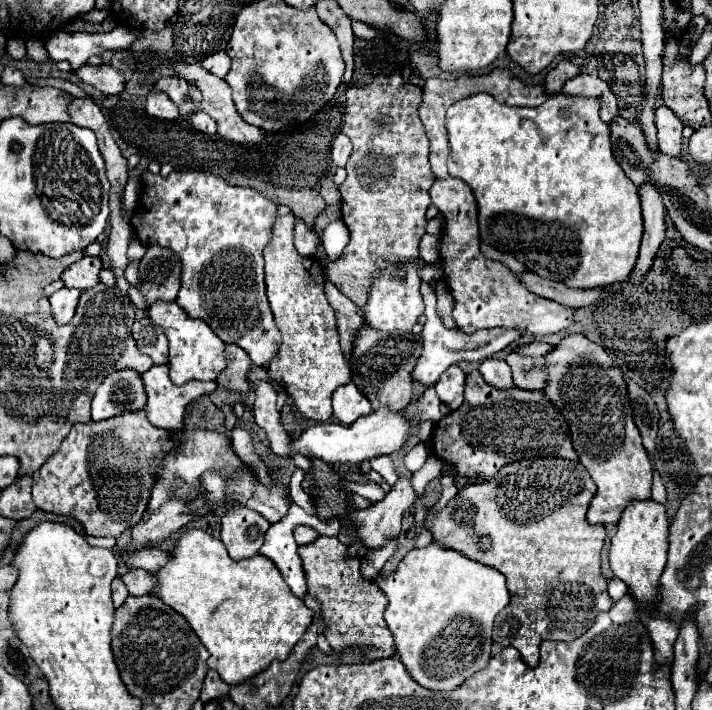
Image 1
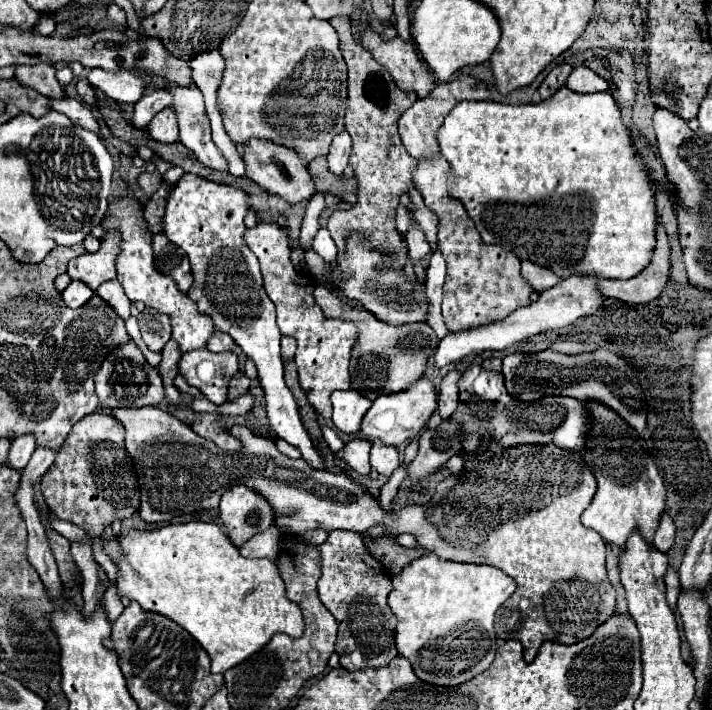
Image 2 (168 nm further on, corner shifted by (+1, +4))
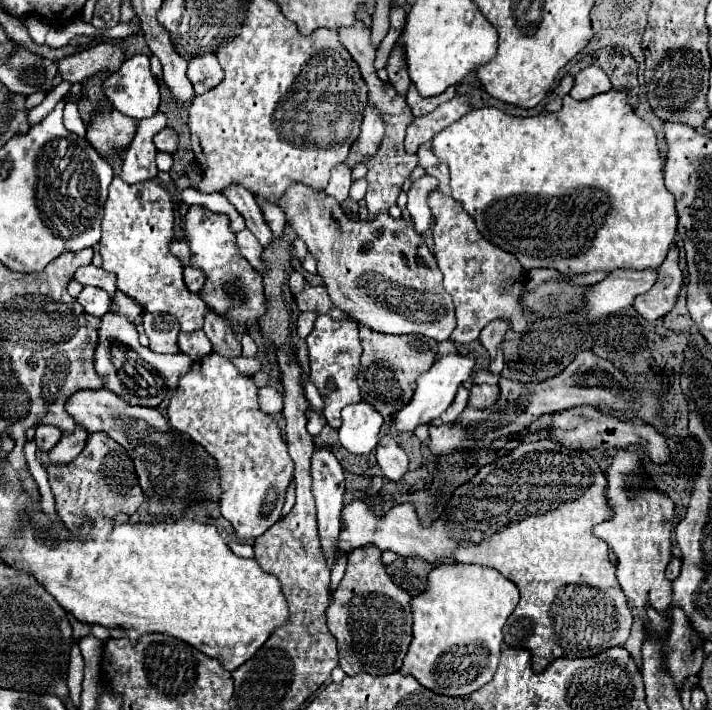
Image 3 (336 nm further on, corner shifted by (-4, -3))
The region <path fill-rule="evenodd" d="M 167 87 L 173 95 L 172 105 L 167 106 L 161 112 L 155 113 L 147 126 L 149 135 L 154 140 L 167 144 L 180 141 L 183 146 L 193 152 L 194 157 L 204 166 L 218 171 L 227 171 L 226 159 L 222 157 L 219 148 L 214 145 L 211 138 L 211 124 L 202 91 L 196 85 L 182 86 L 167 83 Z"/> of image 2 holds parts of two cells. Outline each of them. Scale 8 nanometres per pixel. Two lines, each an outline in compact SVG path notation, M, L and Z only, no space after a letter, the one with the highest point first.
M167 83L167 87L173 95L172 106L178 115L180 143L204 166L227 171L226 159L211 138L211 124L202 91L196 85Z
M167 106L155 113L147 129L149 135L158 142L170 144L179 141L178 115L173 106Z

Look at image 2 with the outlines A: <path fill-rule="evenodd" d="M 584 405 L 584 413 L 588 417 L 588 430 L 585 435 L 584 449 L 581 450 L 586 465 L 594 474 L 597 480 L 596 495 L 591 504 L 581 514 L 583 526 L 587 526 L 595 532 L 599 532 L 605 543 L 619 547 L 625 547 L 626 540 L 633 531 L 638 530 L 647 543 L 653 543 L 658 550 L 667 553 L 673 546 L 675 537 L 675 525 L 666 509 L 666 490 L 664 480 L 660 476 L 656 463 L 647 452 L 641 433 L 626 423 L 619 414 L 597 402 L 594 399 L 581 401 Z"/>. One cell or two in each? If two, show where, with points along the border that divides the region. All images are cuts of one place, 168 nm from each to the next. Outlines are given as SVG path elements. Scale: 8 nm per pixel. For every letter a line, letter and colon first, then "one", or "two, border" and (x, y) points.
A: two, border (665, 511), (660, 515), (657, 528), (653, 533), (653, 542)

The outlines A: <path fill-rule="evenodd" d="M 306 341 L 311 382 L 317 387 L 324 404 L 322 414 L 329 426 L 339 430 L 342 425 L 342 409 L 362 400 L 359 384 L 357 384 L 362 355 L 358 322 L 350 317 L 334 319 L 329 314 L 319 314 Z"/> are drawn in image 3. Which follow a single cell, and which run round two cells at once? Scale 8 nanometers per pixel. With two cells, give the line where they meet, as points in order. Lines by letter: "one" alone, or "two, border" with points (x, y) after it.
A: one

